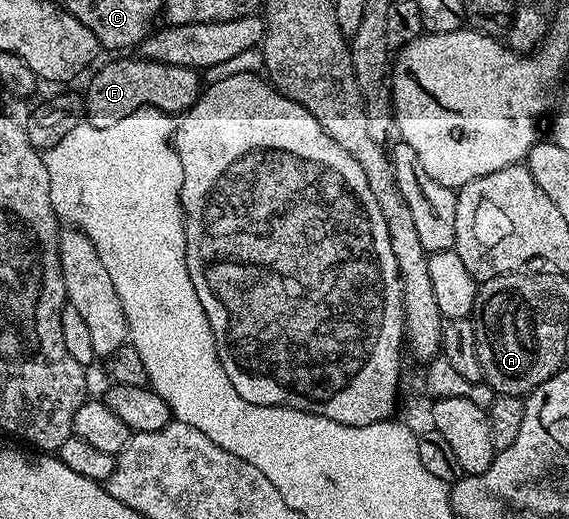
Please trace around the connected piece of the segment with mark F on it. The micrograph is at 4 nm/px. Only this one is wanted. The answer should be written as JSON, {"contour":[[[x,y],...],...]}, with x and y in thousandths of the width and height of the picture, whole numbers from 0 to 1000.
{"contour":[[[220,106],[214,118],[192,118],[156,156],[156,173],[146,179],[146,218],[155,239],[167,245],[195,245],[195,237],[209,237],[209,229],[223,229],[239,210],[267,206],[285,210],[299,222],[323,220],[346,195],[357,177],[355,143],[343,133],[316,133],[293,121],[243,114],[234,106]]]}

